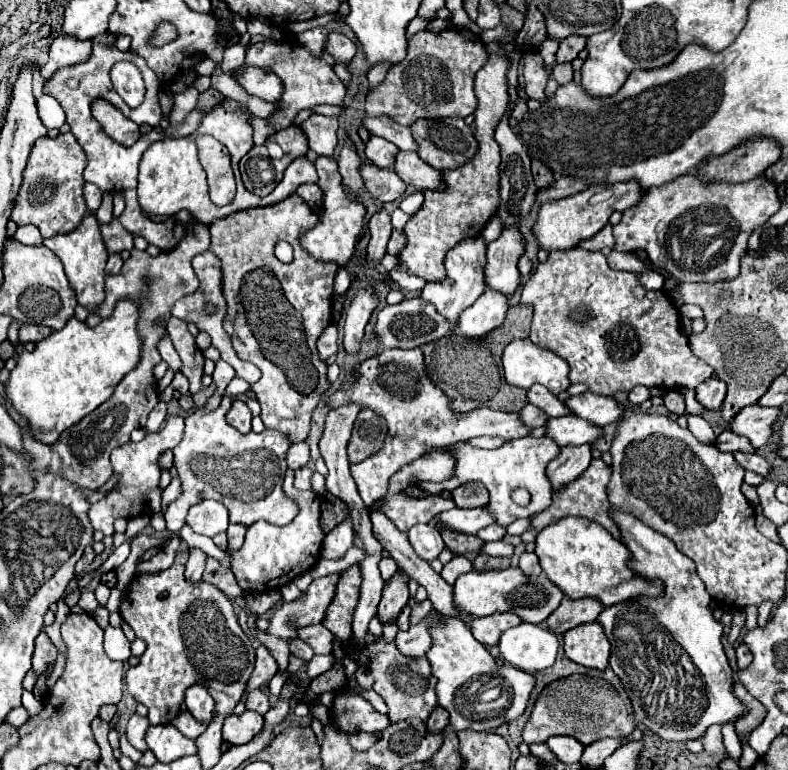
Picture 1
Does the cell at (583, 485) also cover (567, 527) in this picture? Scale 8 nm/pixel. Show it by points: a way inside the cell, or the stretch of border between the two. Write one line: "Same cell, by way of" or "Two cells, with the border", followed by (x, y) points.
Two cells, with the border (538, 534), (547, 525), (568, 516), (576, 516), (576, 518), (586, 517), (598, 523), (601, 527), (606, 527), (608, 531)

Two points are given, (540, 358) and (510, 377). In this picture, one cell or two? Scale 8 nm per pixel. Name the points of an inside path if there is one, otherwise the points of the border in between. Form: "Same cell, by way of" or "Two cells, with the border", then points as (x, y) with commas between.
Same cell, by way of (525, 369)

